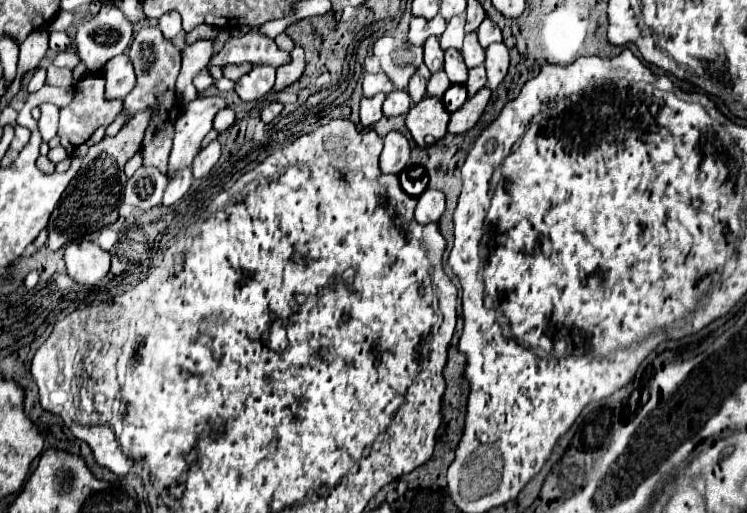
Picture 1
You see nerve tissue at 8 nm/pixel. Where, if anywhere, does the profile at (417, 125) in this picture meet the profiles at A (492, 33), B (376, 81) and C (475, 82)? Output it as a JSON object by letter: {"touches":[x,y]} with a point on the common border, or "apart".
{"A":"apart","B":"apart","C":"apart"}

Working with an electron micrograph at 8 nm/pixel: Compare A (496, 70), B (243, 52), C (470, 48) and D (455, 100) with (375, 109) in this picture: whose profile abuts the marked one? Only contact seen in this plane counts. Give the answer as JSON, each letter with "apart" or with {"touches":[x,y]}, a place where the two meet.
{"A":"apart","B":"apart","C":"apart","D":"apart"}

